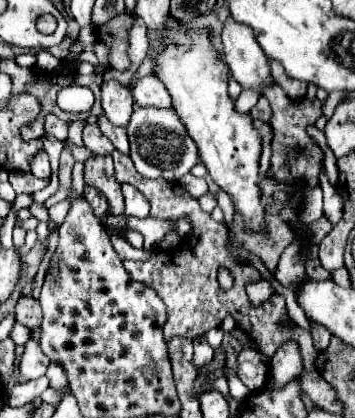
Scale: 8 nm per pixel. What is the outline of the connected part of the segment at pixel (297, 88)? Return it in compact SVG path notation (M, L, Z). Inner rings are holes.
M271 60L271 76L273 76L275 84L279 84L279 86L287 92L289 98L299 100L299 98L305 96L305 92L307 92L307 82L291 80L291 78L287 76L287 72L283 72L283 66L281 66L279 62L275 62L275 60Z

